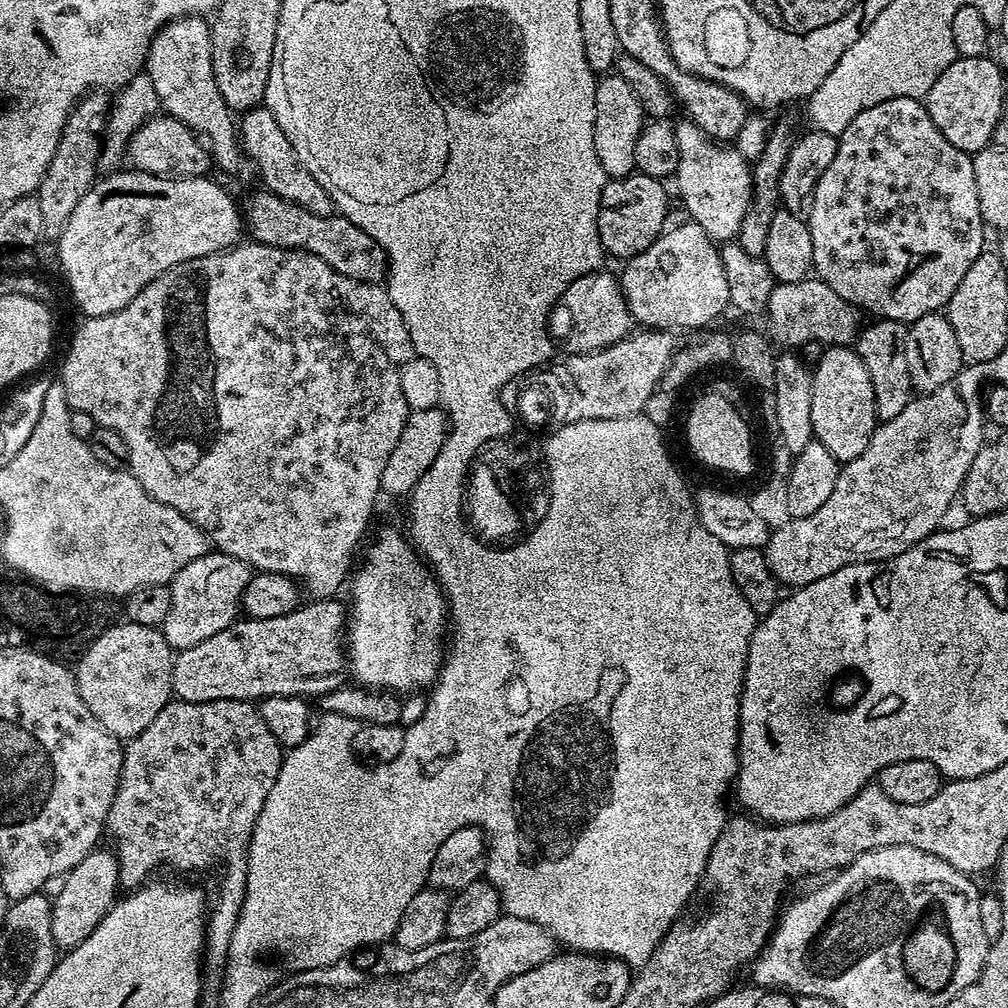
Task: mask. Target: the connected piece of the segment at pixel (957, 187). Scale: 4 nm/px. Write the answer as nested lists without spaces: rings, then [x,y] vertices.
[[[890,98],[886,102],[878,102],[862,110],[852,119],[850,126],[846,126],[846,130],[840,132],[836,141],[834,160],[830,162],[830,166],[826,166],[822,178],[818,178],[816,183],[806,223],[810,230],[810,242],[814,246],[812,267],[815,275],[823,280],[826,286],[830,286],[834,294],[838,294],[849,304],[860,310],[865,308],[866,311],[873,312],[871,314],[873,317],[885,320],[911,322],[931,312],[940,312],[947,305],[954,290],[958,290],[958,282],[962,282],[962,277],[965,276],[966,270],[970,270],[974,258],[978,258],[986,248],[984,244],[986,225],[980,217],[972,156],[958,150],[958,146],[948,141],[942,130],[934,126],[927,107],[914,98]]]

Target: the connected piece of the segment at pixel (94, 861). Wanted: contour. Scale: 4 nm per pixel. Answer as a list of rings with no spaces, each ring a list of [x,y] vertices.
[[[94,850],[78,862],[63,877],[60,889],[52,900],[52,917],[50,918],[50,930],[57,949],[74,950],[84,943],[86,938],[94,934],[100,923],[108,918],[108,912],[112,905],[117,903],[116,888],[121,887],[120,861],[116,859],[116,853],[112,850],[100,852]]]

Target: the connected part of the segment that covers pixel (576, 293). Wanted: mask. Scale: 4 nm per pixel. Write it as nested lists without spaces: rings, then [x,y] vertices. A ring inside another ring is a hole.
[[[605,270],[587,272],[568,287],[566,301],[572,315],[572,325],[568,328],[568,352],[597,352],[619,340],[625,340],[633,331],[634,321],[620,292],[620,281]]]

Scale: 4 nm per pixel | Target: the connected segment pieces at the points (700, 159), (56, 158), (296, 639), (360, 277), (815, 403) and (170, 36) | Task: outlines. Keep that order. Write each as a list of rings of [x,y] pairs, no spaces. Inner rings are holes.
[[[681,119],[681,124],[675,125],[678,144],[678,164],[674,175],[676,188],[680,191],[680,200],[689,212],[691,223],[702,226],[709,238],[717,242],[731,241],[742,226],[742,218],[752,201],[752,170],[749,161],[736,152],[735,147],[725,146],[705,134],[702,129],[691,120]]]
[[[93,90],[73,106],[54,150],[54,156],[50,158],[46,174],[34,193],[38,207],[42,210],[45,237],[59,237],[70,214],[74,214],[74,206],[82,202],[82,194],[86,194],[98,179],[96,163],[99,165],[102,160],[102,137],[110,111],[109,97],[107,99],[104,96],[107,95],[103,91]]]
[[[329,598],[326,600],[312,600],[301,603],[299,608],[290,614],[279,616],[278,618],[262,618],[261,620],[250,620],[247,618],[237,619],[236,623],[226,626],[226,630],[218,630],[206,642],[198,642],[198,646],[181,648],[175,653],[172,661],[172,690],[175,699],[186,702],[210,702],[211,700],[247,700],[249,702],[259,702],[271,696],[299,696],[301,698],[319,698],[329,692],[329,685],[316,684],[319,680],[324,680],[327,676],[335,674],[339,668],[343,669],[346,664],[346,608],[339,604],[339,599]]]
[[[259,191],[254,193],[248,201],[243,201],[242,204],[242,224],[247,235],[249,232],[252,235],[249,237],[255,243],[275,248],[297,248],[299,252],[309,252],[322,258],[322,262],[326,262],[326,266],[338,270],[338,274],[346,274],[346,278],[354,278],[358,282],[380,284],[385,279],[388,270],[388,255],[382,250],[382,246],[378,246],[378,242],[374,242],[374,238],[370,238],[370,234],[366,234],[366,230],[354,226],[354,222],[350,222],[339,214],[320,216],[317,212],[306,210],[270,191]]]
[[[828,346],[811,369],[812,393],[810,394],[810,422],[812,436],[838,462],[858,458],[866,450],[868,439],[878,427],[873,387],[862,358],[848,346]]]
[[[185,15],[171,20],[167,25],[156,32],[148,48],[145,60],[145,75],[148,75],[158,94],[161,109],[176,120],[182,121],[197,135],[204,137],[209,155],[228,174],[240,174],[242,176],[250,172],[250,164],[244,156],[242,145],[239,141],[238,126],[234,114],[225,104],[225,99],[218,92],[217,83],[214,80],[212,60],[212,32],[207,19],[197,16]]]

